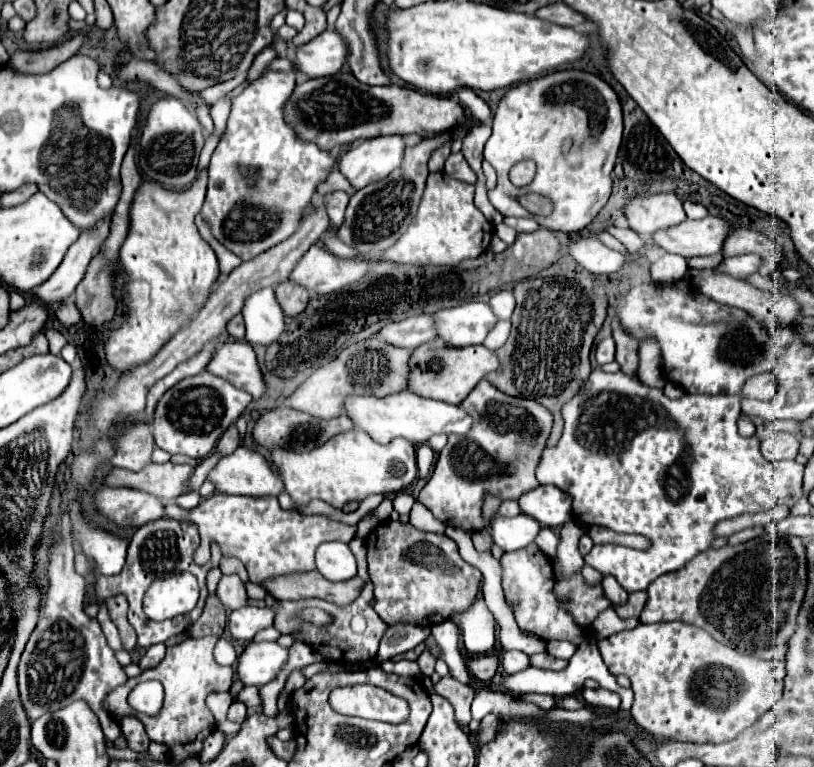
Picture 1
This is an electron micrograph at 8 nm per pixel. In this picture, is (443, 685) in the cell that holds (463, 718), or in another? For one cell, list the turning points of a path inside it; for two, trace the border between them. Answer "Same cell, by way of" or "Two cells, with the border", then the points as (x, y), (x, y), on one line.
Same cell, by way of (463, 715)

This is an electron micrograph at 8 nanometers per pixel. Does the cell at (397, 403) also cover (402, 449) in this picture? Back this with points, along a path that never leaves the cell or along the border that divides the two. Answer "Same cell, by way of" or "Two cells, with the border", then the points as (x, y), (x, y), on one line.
Two cells, with the border (355, 429), (367, 432), (376, 442), (385, 445), (396, 438), (405, 438), (417, 446)

